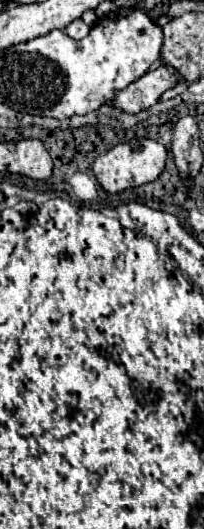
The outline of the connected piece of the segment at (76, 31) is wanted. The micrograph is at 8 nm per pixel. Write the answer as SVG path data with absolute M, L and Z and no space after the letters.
M75 19L73 23L69 23L69 25L65 27L65 33L67 33L69 37L73 37L73 39L83 39L83 37L87 37L89 31L91 31L91 25L83 23L83 19Z

